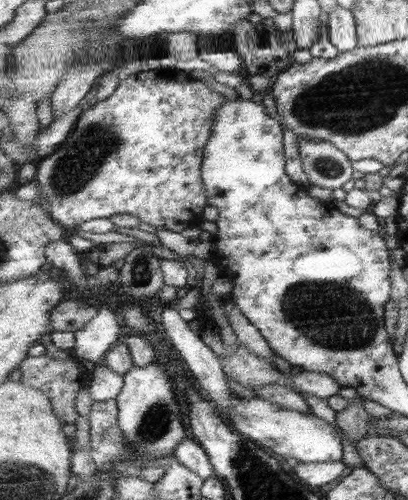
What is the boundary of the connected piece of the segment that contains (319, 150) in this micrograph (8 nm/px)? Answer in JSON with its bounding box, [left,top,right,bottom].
[298,136,352,190]

